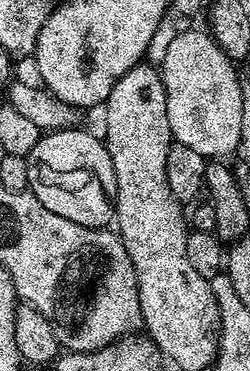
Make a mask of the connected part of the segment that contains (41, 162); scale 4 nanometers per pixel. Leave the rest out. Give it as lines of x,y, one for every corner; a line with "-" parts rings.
80,129
53,130
40,137
27,156
28,184
33,196
60,218
74,220
79,226
104,228
114,218
114,164
103,141

